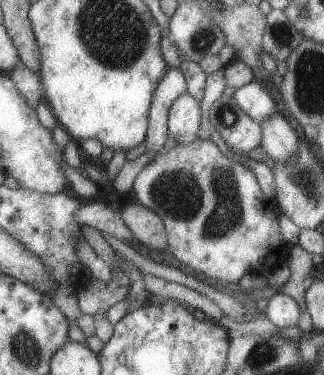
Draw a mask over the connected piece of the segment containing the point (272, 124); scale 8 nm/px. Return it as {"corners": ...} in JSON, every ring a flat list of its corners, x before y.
{"corners":[[275,113,261,127,263,131,261,146,276,163,287,163,291,157,297,155,301,140,281,113]]}

